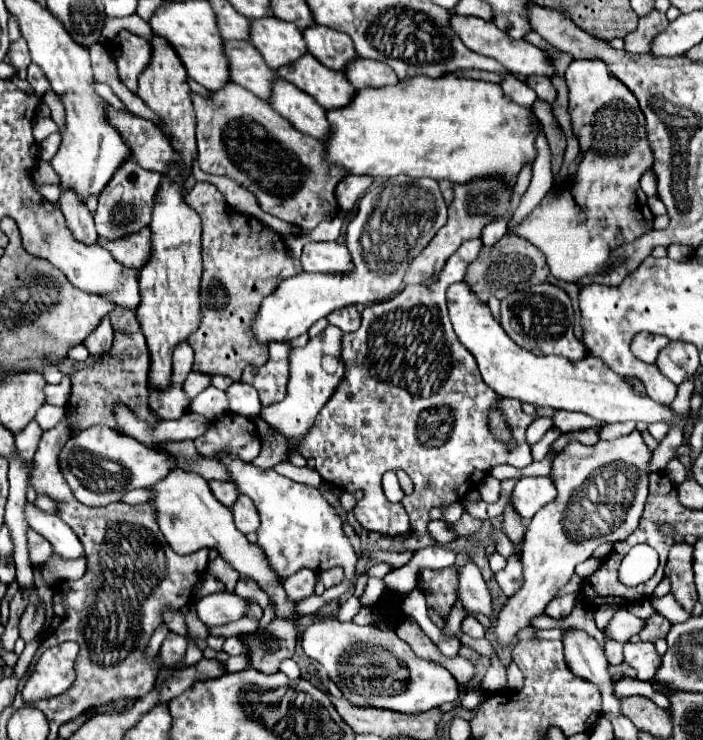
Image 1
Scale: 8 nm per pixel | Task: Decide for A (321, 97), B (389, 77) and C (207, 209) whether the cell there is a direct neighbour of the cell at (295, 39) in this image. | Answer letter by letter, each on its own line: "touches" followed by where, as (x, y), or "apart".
A: touches (292, 63)
B: apart
C: apart

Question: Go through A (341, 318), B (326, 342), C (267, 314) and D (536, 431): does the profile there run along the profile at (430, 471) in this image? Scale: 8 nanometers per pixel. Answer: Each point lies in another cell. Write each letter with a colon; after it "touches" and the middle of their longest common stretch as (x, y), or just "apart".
A: touches (357, 328)
B: touches (326, 401)
C: touches (388, 299)
D: touches (525, 433)

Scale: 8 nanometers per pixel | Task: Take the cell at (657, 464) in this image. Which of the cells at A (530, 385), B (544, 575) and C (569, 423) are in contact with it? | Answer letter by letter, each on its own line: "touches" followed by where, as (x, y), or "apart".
A: touches (679, 427)
B: touches (647, 463)
C: apart

